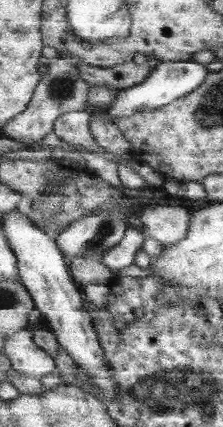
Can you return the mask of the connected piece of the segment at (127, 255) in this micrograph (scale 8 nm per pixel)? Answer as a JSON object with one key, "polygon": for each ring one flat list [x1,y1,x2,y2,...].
{"polygon":[[129,228,124,241,120,242,118,246,112,247,102,261,114,272,120,271,124,267,130,267,136,263,138,252,142,249,142,245,145,245,145,242,146,237,142,231]]}

